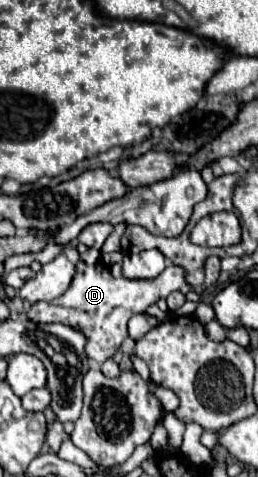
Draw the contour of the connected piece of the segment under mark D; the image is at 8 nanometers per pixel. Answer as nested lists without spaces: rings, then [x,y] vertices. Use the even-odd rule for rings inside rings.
[[[79,261],[77,275],[75,275],[71,287],[61,297],[57,297],[53,303],[41,301],[41,303],[37,302],[35,305],[31,305],[27,309],[27,319],[41,324],[61,323],[61,319],[63,319],[65,325],[69,325],[85,335],[87,357],[101,365],[117,353],[123,339],[128,337],[127,325],[132,315],[145,313],[149,305],[157,303],[161,297],[167,297],[173,291],[181,291],[181,293],[191,291],[189,283],[185,283],[185,271],[181,271],[181,267],[177,267],[177,265],[165,267],[163,273],[157,275],[155,279],[125,279],[125,277],[115,279],[109,273],[107,265],[97,263],[97,265],[89,267],[83,261]]]

